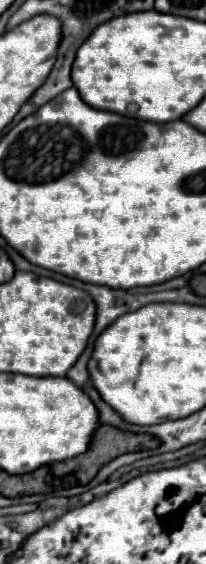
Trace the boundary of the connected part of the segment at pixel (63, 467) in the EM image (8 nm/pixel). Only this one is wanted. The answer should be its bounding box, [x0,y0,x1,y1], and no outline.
[50,426,158,484]

